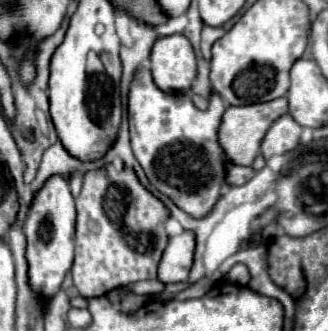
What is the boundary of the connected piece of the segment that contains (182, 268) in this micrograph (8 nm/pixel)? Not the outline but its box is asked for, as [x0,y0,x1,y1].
[157,231,193,285]

